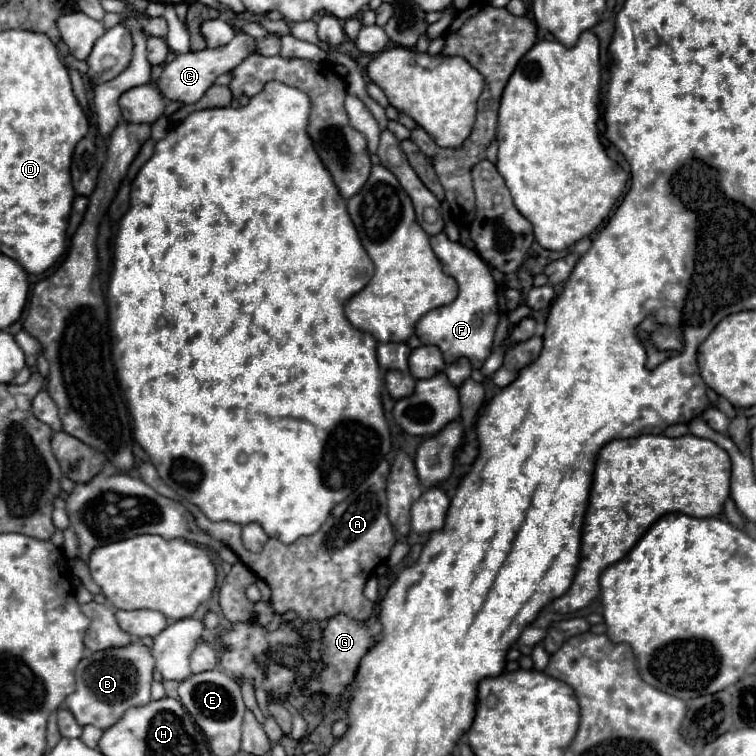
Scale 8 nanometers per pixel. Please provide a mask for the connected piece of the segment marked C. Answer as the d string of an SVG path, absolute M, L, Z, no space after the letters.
M237 31L235 37L225 45L225 47L215 47L215 49L203 49L203 51L191 51L191 53L183 53L177 55L177 59L173 59L165 71L161 73L157 87L161 91L161 95L169 101L183 101L187 103L195 103L203 97L203 93L213 85L213 81L223 75L233 71L239 63L243 63L249 55L255 53L255 39L251 35L247 35L245 31Z

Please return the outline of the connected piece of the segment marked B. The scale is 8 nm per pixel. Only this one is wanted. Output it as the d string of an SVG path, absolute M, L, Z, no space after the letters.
M131 641L125 647L111 647L105 651L89 653L77 665L77 689L63 705L75 715L79 725L95 725L109 729L129 707L143 707L151 703L151 681L153 681L155 659L151 651L139 641Z

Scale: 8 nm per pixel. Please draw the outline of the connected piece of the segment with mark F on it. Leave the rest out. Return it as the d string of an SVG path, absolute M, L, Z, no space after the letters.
M437 233L431 237L431 247L439 261L443 263L445 271L455 277L459 285L459 295L453 303L437 307L423 315L417 323L417 337L423 345L435 345L441 349L445 363L453 363L459 357L469 357L473 369L481 369L485 359L491 353L495 327L499 323L497 315L497 287L491 277L487 263L467 245L459 241L449 241L445 233Z

